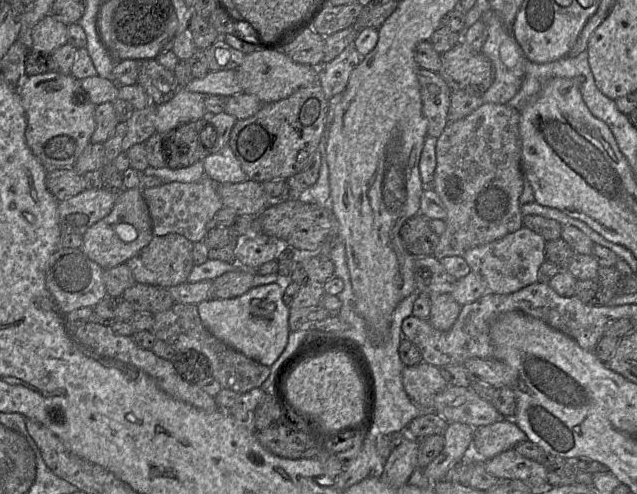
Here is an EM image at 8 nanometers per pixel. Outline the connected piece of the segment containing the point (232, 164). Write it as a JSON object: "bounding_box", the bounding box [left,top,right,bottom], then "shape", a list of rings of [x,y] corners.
{"bounding_box":[203,145,247,183],"shape":[[[229,145],[203,160],[205,177],[216,183],[240,183],[247,179]]]}

